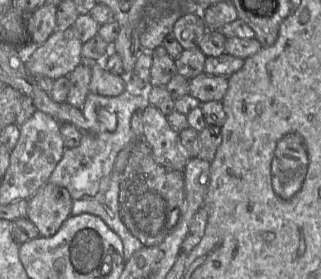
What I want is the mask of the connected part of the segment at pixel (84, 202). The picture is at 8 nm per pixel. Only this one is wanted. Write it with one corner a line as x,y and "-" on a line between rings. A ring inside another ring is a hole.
124,90
117,96
101,96
89,93
81,108
85,119
89,122
88,130
83,130
79,146
65,149
63,157
53,170
49,182
66,188
72,197
71,216
89,213
101,218
122,240
123,256
127,262
131,256
142,249
144,245
133,236
119,215
119,180
114,170
118,153
130,142
134,142
131,130
131,118
137,110
143,110
148,103
145,94
132,94
-
100,109
106,109
117,117
118,125
115,131
108,131
98,116

